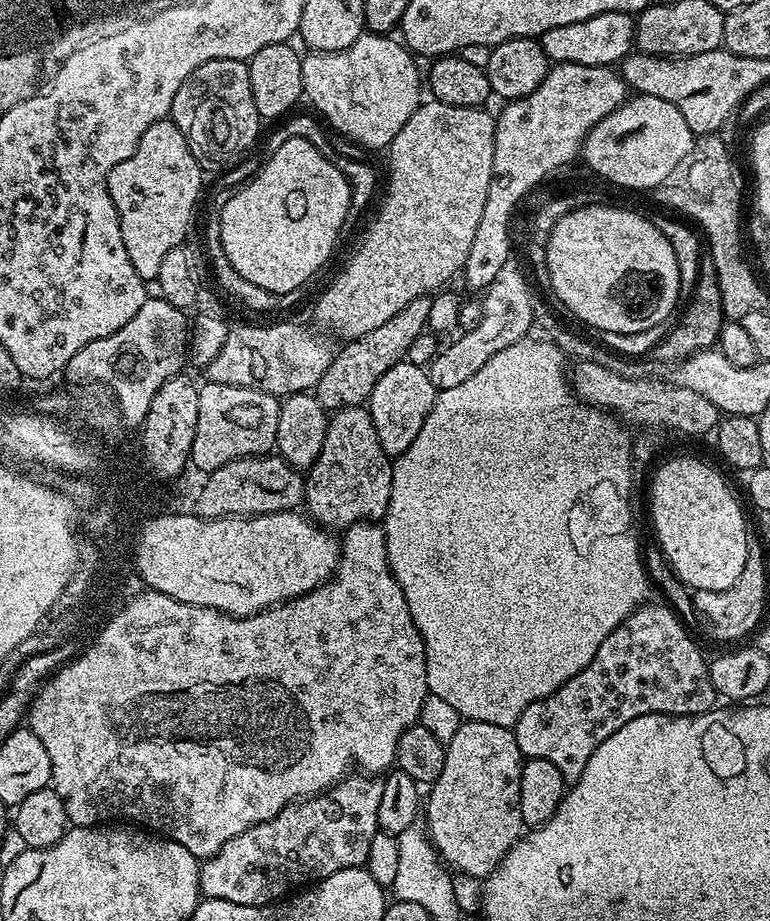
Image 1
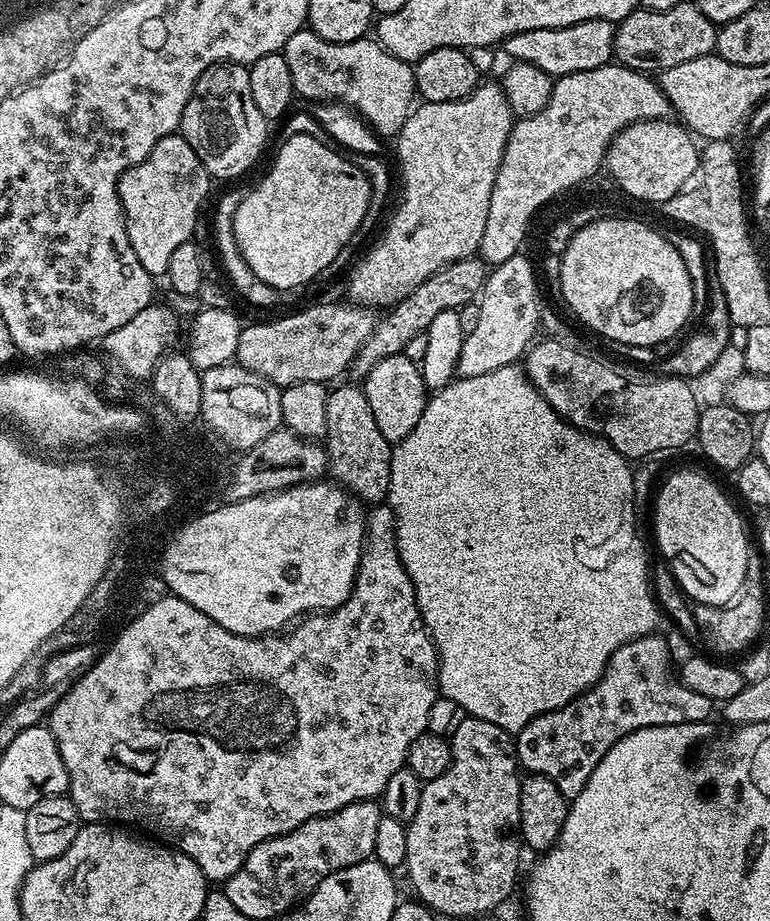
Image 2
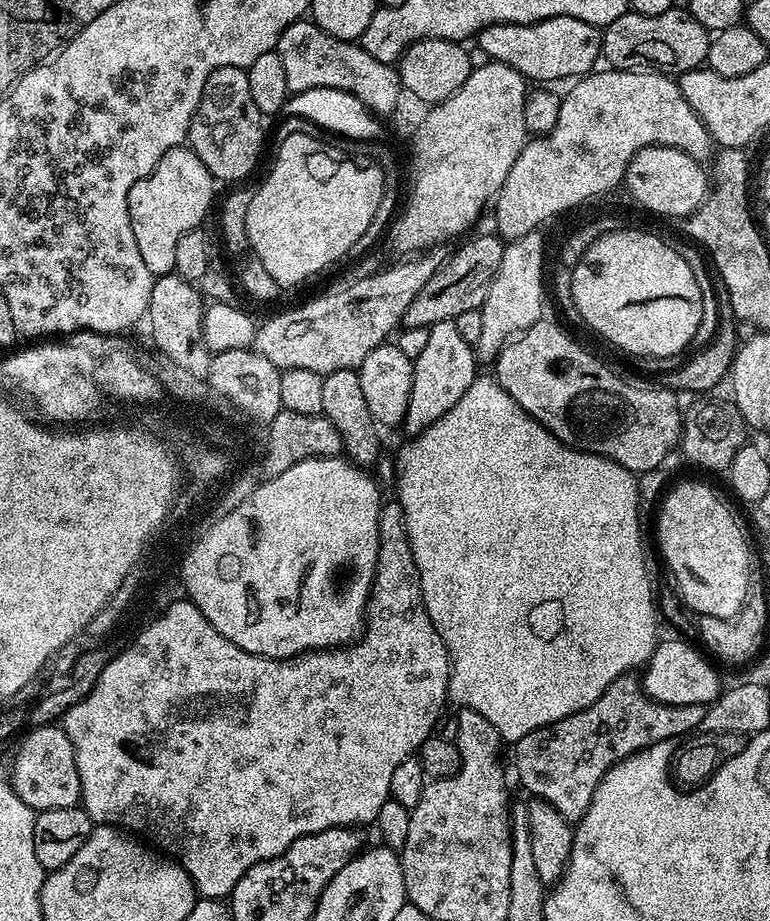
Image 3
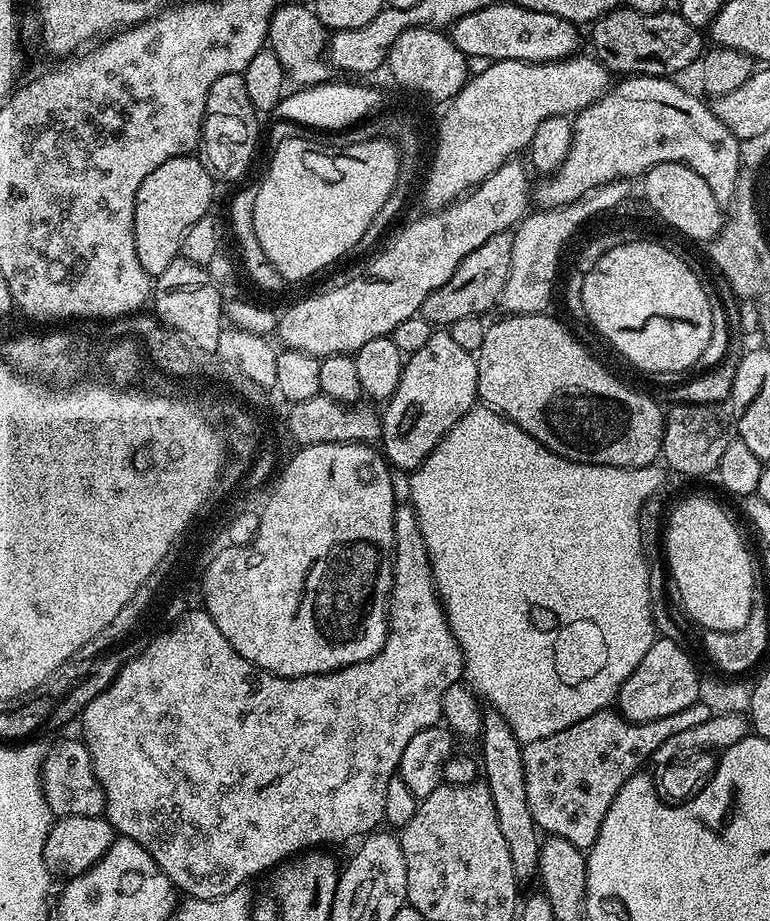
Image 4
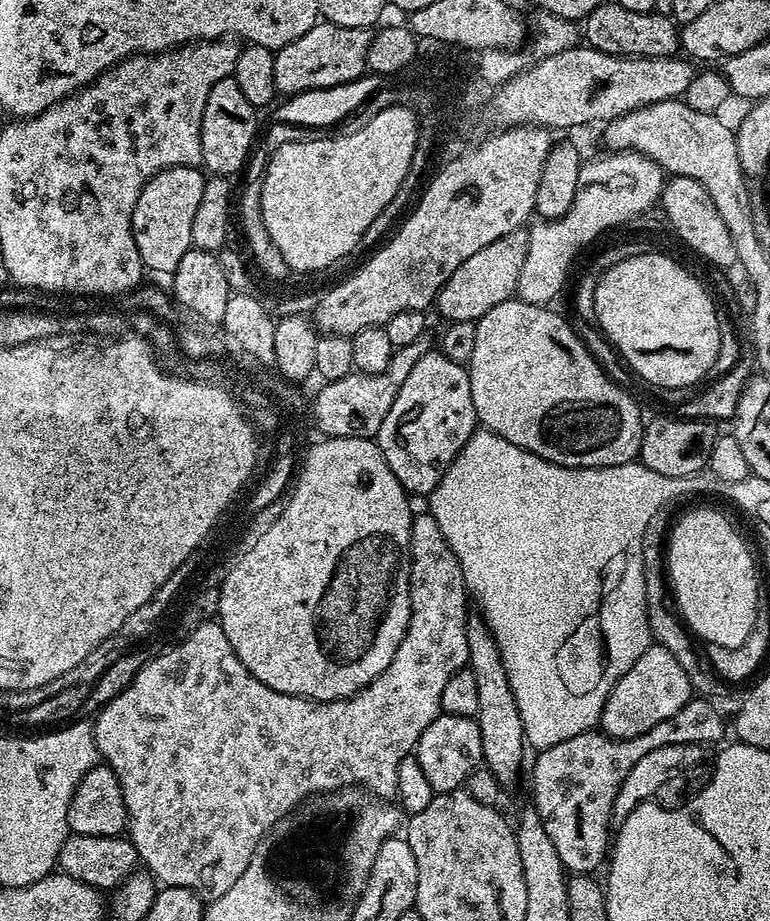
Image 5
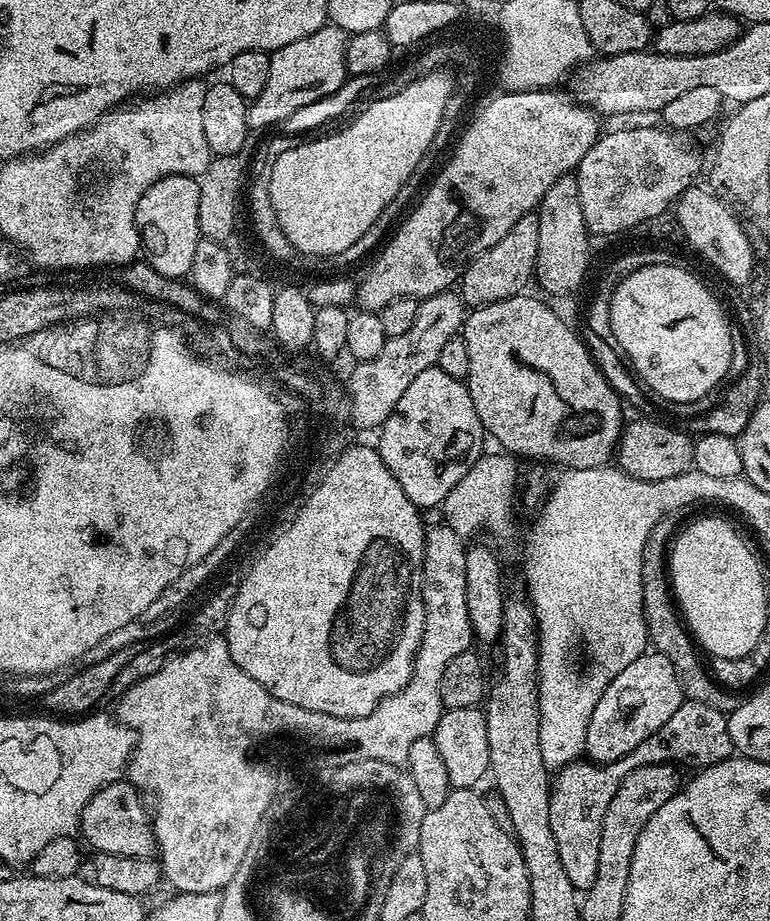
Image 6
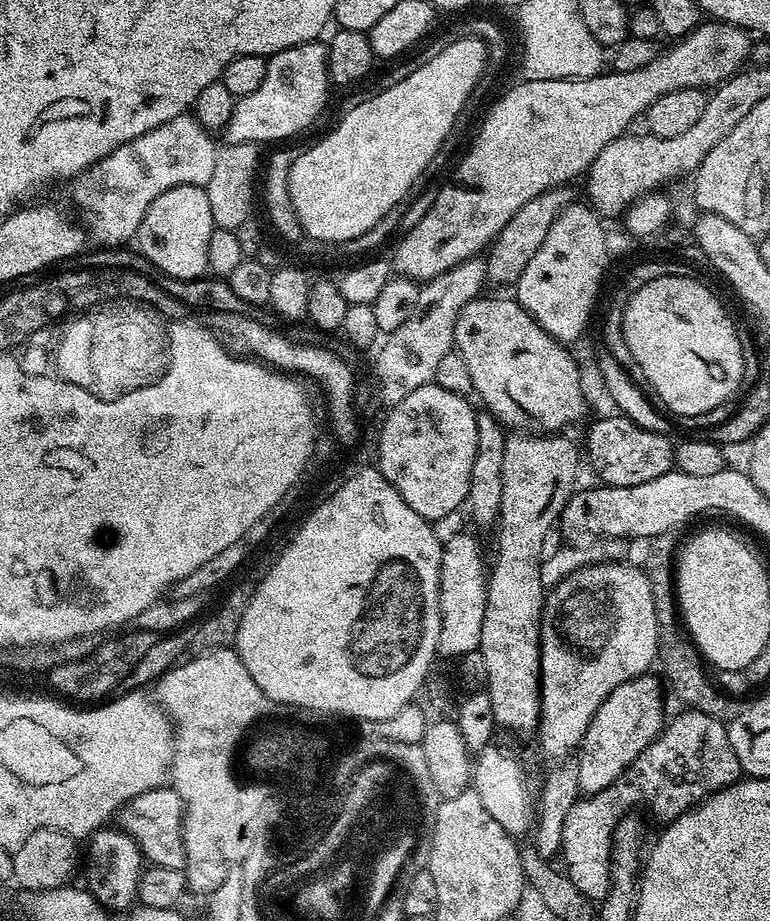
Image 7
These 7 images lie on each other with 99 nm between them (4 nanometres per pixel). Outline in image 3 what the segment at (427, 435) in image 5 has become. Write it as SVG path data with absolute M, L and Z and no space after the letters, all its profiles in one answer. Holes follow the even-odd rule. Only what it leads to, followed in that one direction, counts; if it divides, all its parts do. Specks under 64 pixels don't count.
M455 320L438 322L428 329L430 339L427 340L422 354L413 360L414 374L410 386L410 406L404 415L403 431L408 431L409 437L414 437L420 432L425 432L466 390L470 390L472 383L478 379L478 361L473 345L466 342L466 338L458 335L458 326Z

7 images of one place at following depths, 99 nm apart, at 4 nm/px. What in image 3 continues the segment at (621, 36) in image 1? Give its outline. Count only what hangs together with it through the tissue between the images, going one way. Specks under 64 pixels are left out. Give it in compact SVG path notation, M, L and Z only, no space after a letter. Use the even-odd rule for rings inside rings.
M555 16L554 18L539 20L533 24L491 24L478 34L478 45L486 52L489 61L505 64L514 70L518 70L518 74L522 74L525 80L529 82L568 79L571 81L573 78L588 75L597 67L602 56L600 51L601 35L601 29L594 24L587 24L578 18L570 18L569 16Z

